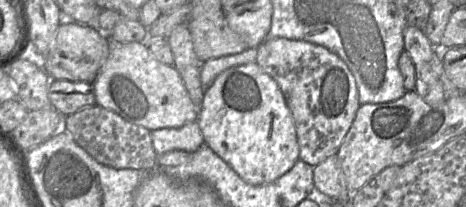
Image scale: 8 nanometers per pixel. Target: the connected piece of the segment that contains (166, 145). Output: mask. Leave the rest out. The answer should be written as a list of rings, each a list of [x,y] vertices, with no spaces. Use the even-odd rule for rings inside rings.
[[[198,121],[187,123],[179,128],[153,130],[151,131],[151,137],[157,155],[172,150],[194,153],[205,144]]]

